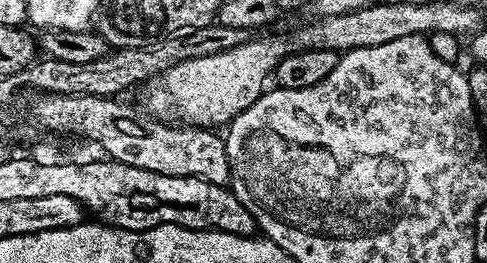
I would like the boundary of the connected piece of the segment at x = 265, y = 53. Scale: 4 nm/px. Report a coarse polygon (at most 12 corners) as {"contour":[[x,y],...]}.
{"contour":[[252,37],[173,64],[146,87],[172,124],[226,127],[289,52]]}

